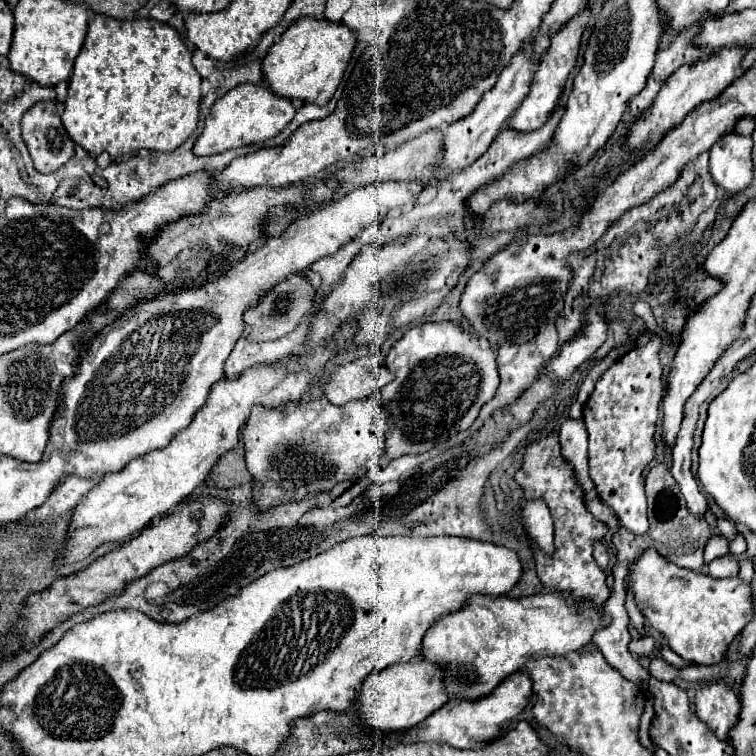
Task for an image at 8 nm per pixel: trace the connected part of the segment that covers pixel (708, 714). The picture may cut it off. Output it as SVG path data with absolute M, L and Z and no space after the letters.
M716 680L710 684L702 684L696 690L696 716L708 724L708 728L722 740L728 740L728 728L738 720L740 702L734 688Z

